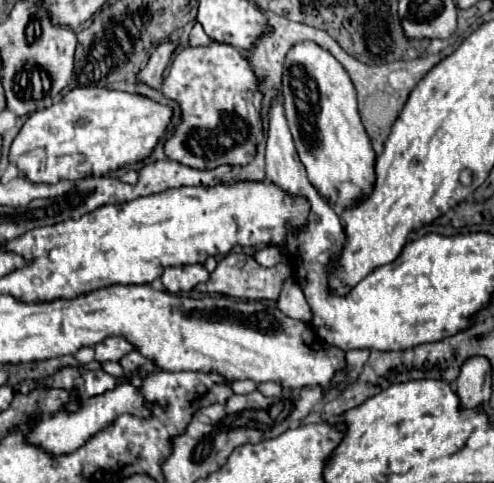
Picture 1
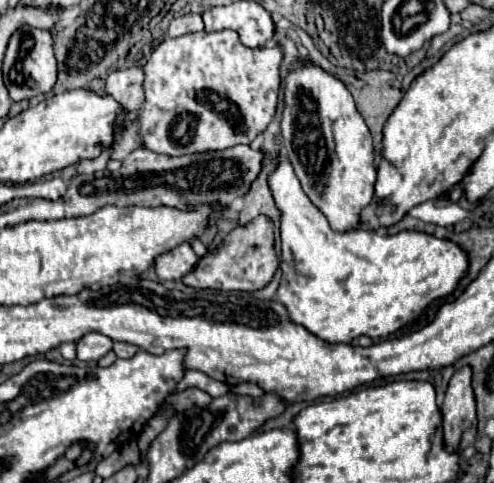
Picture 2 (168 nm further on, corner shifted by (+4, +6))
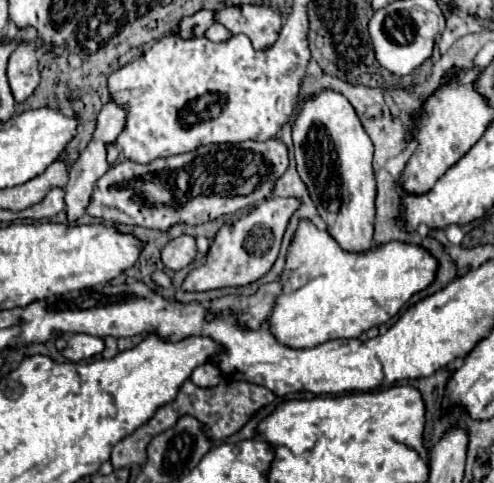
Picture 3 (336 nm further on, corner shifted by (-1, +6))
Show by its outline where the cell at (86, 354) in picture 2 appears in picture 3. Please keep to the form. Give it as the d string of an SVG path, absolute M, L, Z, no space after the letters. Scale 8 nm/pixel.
M70 335L66 347L62 349L62 355L68 361L82 361L82 359L90 359L94 355L100 355L104 349L104 341L100 337L92 337L92 335Z

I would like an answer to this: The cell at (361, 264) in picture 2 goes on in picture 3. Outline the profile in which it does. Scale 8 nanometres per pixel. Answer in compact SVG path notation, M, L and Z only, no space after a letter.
M300 221L296 229L296 237L288 249L286 271L284 271L284 289L276 299L276 307L270 315L270 331L272 335L290 349L306 349L326 343L330 339L350 339L360 337L360 333L368 331L374 325L384 325L390 317L394 317L408 299L426 289L434 281L436 259L428 255L422 247L390 241L386 245L374 247L368 253L348 253L342 251L340 245L324 231L318 231L312 221Z

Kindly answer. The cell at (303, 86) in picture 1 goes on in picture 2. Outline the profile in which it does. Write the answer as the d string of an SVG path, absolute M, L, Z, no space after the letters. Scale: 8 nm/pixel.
M295 61L283 89L283 147L303 191L327 217L331 229L349 231L359 227L359 211L373 199L375 165L371 133L355 109L349 89L311 61Z

